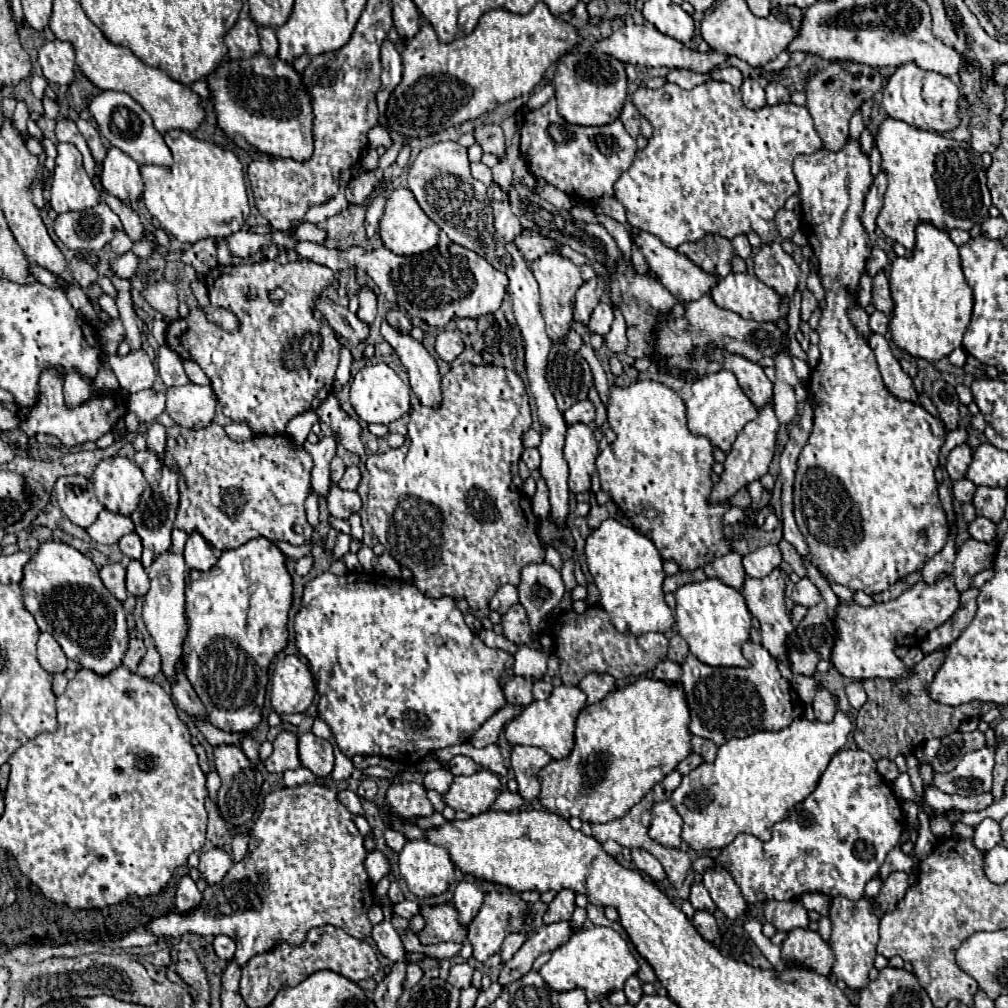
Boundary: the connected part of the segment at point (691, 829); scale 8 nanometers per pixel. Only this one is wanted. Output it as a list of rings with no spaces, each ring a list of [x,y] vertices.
[[[837,709],[831,723],[821,723],[817,719],[807,721],[805,717],[799,717],[781,731],[757,731],[749,737],[727,741],[719,747],[715,763],[701,763],[697,769],[683,777],[681,785],[671,795],[675,809],[683,817],[683,841],[693,849],[723,849],[741,833],[769,841],[771,827],[783,821],[793,805],[801,803],[807,799],[807,795],[811,795],[811,791],[815,791],[831,757],[845,747],[849,731],[849,717]]]

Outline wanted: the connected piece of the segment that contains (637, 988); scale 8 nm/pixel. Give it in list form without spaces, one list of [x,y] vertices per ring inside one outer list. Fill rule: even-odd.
[[[631,975],[627,981],[625,981],[625,995],[627,995],[627,1003],[631,1005],[637,1005],[641,995],[643,995],[643,987],[641,987],[641,981],[637,979],[637,975]]]

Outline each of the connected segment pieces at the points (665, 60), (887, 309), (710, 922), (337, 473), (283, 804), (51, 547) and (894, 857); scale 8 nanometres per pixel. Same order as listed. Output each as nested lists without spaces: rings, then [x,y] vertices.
[[[625,25],[617,29],[609,39],[603,39],[595,43],[597,51],[603,51],[607,55],[613,55],[619,61],[631,63],[631,65],[643,65],[643,67],[667,67],[667,69],[689,69],[695,73],[709,73],[715,67],[719,67],[723,61],[729,59],[727,53],[719,53],[715,49],[709,49],[707,53],[701,53],[697,49],[691,49],[683,45],[681,41],[675,41],[663,33],[659,33],[651,25]]]
[[[877,273],[873,277],[873,305],[883,311],[887,317],[893,313],[893,299],[891,299],[891,291],[889,291],[889,279],[885,277],[885,273]]]
[[[695,911],[693,915],[693,925],[697,927],[697,931],[707,939],[707,941],[713,941],[717,937],[717,921],[713,917],[713,913],[709,911]]]
[[[335,455],[333,461],[331,461],[331,481],[333,481],[333,485],[339,483],[339,479],[343,477],[343,473],[345,473],[345,463],[343,463],[341,457]]]
[[[303,783],[293,789],[279,789],[265,797],[263,811],[249,831],[249,851],[241,863],[233,863],[221,883],[209,885],[203,891],[203,899],[187,913],[169,911],[143,925],[143,931],[157,939],[177,939],[185,933],[197,935],[227,935],[235,939],[235,959],[243,967],[253,955],[269,951],[277,941],[301,945],[305,933],[311,927],[335,925],[345,929],[357,939],[365,939],[371,933],[367,911],[373,907],[373,887],[365,873],[363,861],[367,855],[363,835],[353,823],[353,813],[339,801],[339,789]]]
[[[61,541],[41,543],[39,551],[25,565],[21,587],[25,607],[35,617],[37,627],[55,635],[69,659],[97,675],[109,675],[121,665],[129,647],[125,609],[121,601],[105,589],[99,569],[89,557]]]
[[[899,843],[899,845],[887,855],[887,859],[885,859],[885,863],[883,863],[879,875],[881,875],[881,877],[887,877],[887,875],[893,873],[893,871],[905,871],[905,873],[911,873],[911,869],[913,869],[911,859],[901,851],[901,843]]]

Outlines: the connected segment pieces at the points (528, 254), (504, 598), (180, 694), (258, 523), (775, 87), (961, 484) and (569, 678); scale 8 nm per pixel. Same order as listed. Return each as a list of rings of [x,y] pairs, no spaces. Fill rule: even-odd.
[[[531,233],[531,235],[517,235],[515,241],[517,249],[521,251],[521,255],[525,257],[525,261],[535,261],[537,257],[541,257],[543,253],[553,251],[553,239],[545,239],[539,233]]]
[[[503,585],[499,587],[499,591],[493,595],[489,607],[499,611],[501,615],[505,615],[509,611],[511,605],[515,605],[519,601],[519,595],[517,595],[517,587],[515,585]]]
[[[179,663],[179,679],[175,679],[175,683],[171,683],[171,693],[173,693],[173,701],[177,703],[177,707],[181,707],[187,715],[207,717],[207,711],[205,711],[201,699],[197,697],[195,689],[191,687],[189,679],[183,673],[183,663]]]
[[[217,423],[201,431],[191,431],[185,427],[167,429],[167,451],[175,461],[175,467],[181,471],[187,489],[181,491],[179,511],[175,527],[187,531],[189,535],[201,533],[205,541],[215,549],[235,549],[245,545],[255,537],[267,537],[271,541],[287,541],[291,545],[303,545],[311,539],[311,525],[305,515],[305,499],[309,495],[309,473],[313,459],[309,451],[293,441],[287,435],[253,435],[251,439],[237,443],[227,437],[225,429]],[[181,435],[187,441],[187,447],[179,447],[175,437]]]
[[[771,81],[767,85],[767,105],[777,105],[777,103],[789,103],[791,101],[791,93],[785,85],[781,85],[779,81]]]
[[[959,479],[953,483],[953,497],[959,503],[971,503],[975,493],[975,483],[971,483],[969,479]]]
[[[598,604],[589,605],[583,615],[577,615],[575,611],[563,613],[553,629],[553,641],[555,641],[553,651],[561,659],[559,679],[565,685],[577,685],[587,673],[593,671],[609,673],[615,679],[625,679],[629,675],[653,671],[655,665],[667,657],[669,647],[669,641],[665,639],[663,633],[631,635],[617,631],[609,615]]]

